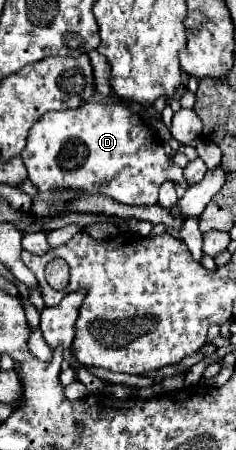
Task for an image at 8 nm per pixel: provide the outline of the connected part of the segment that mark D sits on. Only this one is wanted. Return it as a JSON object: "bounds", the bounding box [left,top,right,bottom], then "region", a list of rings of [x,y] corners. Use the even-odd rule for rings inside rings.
{"bounds":[20,103,188,217],"region":[[[84,103],[78,109],[44,113],[36,121],[36,125],[32,125],[26,139],[26,147],[22,149],[20,157],[28,169],[28,179],[40,189],[40,195],[34,199],[36,217],[54,215],[62,209],[64,201],[58,201],[52,195],[60,187],[84,189],[88,193],[102,193],[126,205],[154,205],[158,201],[158,187],[172,175],[174,183],[188,189],[184,171],[166,157],[164,147],[154,137],[154,133],[142,123],[142,119],[134,111],[130,111],[128,107],[120,107],[116,103]]]}

